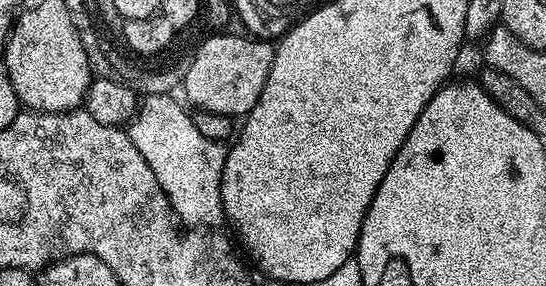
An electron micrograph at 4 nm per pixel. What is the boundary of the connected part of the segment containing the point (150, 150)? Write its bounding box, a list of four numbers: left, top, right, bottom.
[129,94,227,230]

